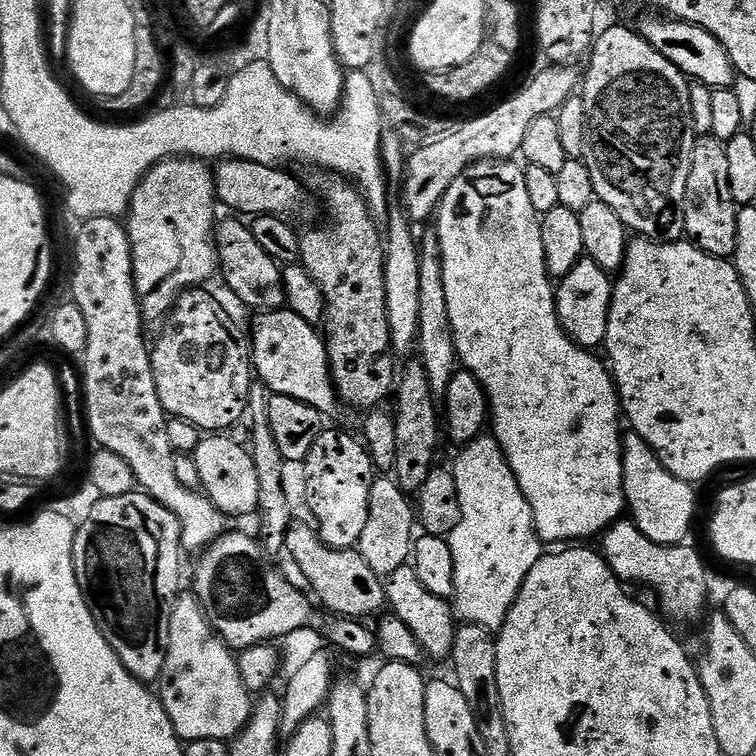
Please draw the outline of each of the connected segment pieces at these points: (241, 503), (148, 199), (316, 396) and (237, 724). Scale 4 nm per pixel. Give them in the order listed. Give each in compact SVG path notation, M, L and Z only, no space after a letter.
M208 434L200 441L194 453L198 468L198 478L203 495L208 496L216 509L225 517L248 516L260 507L258 494L258 470L254 458L247 447L244 448L228 434Z
M163 160L145 174L134 190L128 203L126 227L132 247L134 286L145 325L152 326L159 320L161 323L183 292L199 289L217 275L216 208L214 172L203 160Z
M287 310L266 312L257 320L260 321L250 339L250 359L259 383L269 393L306 402L306 406L314 406L314 410L318 410L324 417L332 418L342 408L342 401L332 384L328 346L317 325Z
M181 591L170 614L170 642L158 681L160 701L181 741L228 742L248 725L254 704L236 662L233 649L212 629L195 591Z

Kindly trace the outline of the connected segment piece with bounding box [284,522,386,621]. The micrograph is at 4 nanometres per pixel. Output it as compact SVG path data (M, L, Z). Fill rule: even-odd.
M293 523L284 537L284 548L292 555L297 570L308 579L313 592L311 595L317 601L320 599L336 618L363 621L368 618L364 616L372 616L380 611L383 613L386 608L384 580L374 574L370 566L366 566L366 558L362 558L356 550L326 546L319 531L311 523L308 524Z

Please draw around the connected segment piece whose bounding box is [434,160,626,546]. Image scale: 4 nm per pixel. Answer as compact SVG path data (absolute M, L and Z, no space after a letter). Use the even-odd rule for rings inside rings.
M489 160L472 164L446 190L440 199L440 206L434 216L434 231L440 240L440 253L444 267L446 282L446 306L450 306L450 326L456 343L456 354L459 363L467 371L478 378L488 396L490 409L490 432L502 446L506 458L510 462L510 470L514 470L514 478L518 478L518 486L522 486L522 494L526 494L526 502L530 502L530 510L534 514L536 534L545 545L564 546L569 542L588 542L591 536L599 537L608 531L608 527L625 515L624 503L624 442L620 424L622 425L622 409L620 396L616 392L616 382L605 361L600 360L587 348L580 348L564 333L564 327L556 313L556 294L553 277L548 274L546 254L542 246L541 217L534 210L526 191L524 168L516 162L506 160Z

